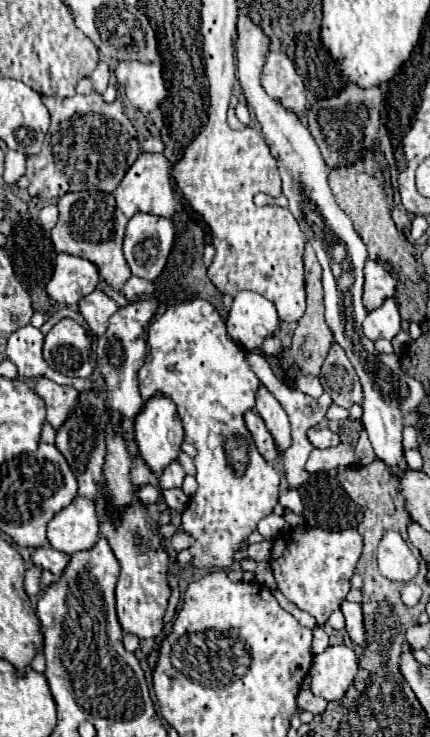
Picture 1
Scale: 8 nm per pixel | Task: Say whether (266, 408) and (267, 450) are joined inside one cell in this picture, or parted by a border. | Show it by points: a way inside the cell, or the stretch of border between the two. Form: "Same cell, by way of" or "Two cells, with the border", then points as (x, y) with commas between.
Two cells, with the border (254, 409), (266, 424), (266, 429), (268, 429), (270, 435), (272, 435), (280, 458)

